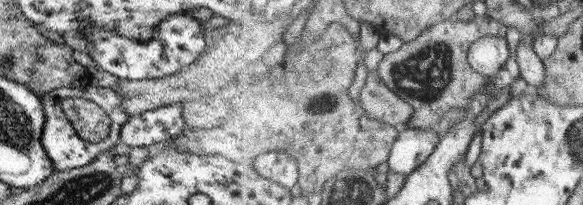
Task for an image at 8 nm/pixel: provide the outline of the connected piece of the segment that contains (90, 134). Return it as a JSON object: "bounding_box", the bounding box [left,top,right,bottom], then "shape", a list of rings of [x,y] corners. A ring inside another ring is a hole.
{"bounding_box":[61,98,109,143],"shape":[[[86,98],[65,99],[61,109],[66,113],[66,120],[72,125],[82,141],[98,143],[106,139],[109,116],[100,107]]]}

